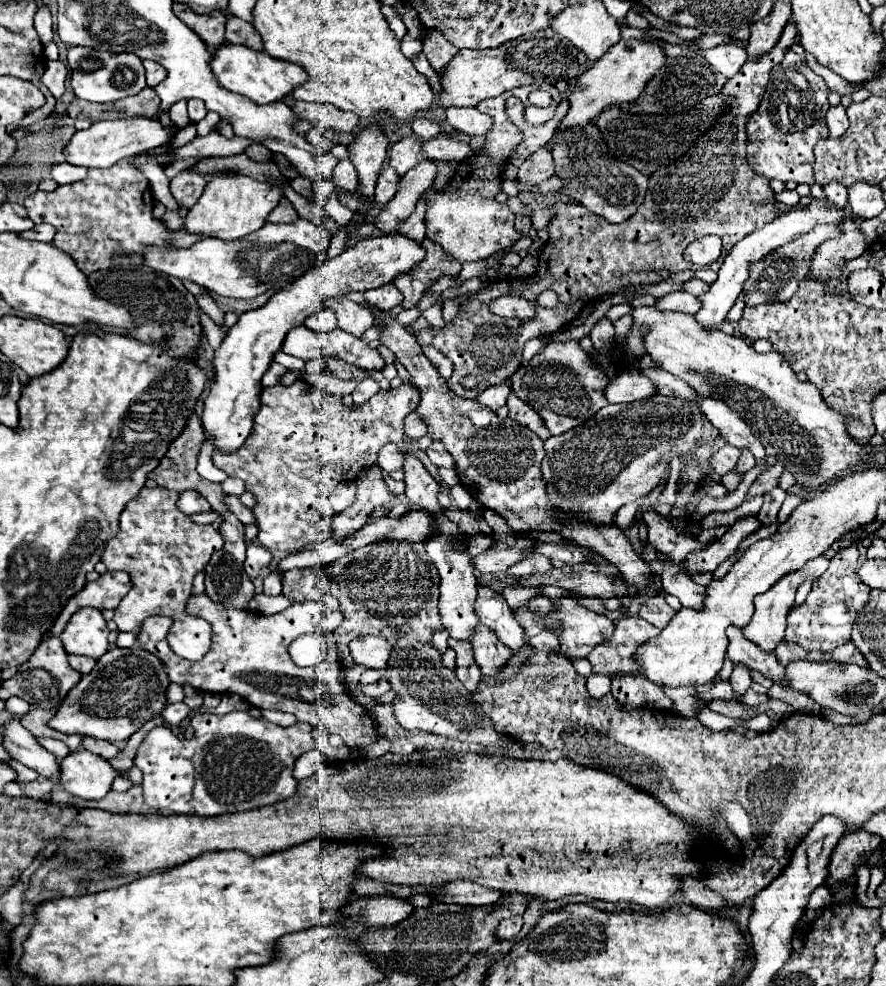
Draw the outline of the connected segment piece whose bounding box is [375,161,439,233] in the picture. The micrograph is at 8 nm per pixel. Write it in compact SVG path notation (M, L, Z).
M423 161L401 177L397 195L383 207L381 215L375 219L375 225L381 229L381 233L397 231L399 223L415 211L415 203L421 199L421 195L429 191L437 173L439 167L435 161Z

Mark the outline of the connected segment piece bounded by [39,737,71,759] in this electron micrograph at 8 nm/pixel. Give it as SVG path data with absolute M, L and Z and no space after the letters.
M41 737L39 743L41 743L47 751L51 751L55 757L59 757L59 759L65 759L65 757L71 753L69 747L67 747L63 741L57 741L57 739L45 739L45 737Z

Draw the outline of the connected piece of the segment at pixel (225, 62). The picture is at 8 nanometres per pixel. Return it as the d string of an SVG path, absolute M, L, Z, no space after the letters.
M223 43L215 51L213 73L217 75L219 83L225 89L243 95L257 105L281 101L285 95L291 95L295 87L303 85L309 79L303 67L297 67L293 63L281 63L279 59L273 59L265 51L249 51L249 47L235 47L231 43Z

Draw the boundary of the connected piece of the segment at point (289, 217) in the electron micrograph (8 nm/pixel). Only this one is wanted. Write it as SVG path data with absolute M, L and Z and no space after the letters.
M281 197L279 205L267 217L267 223L293 223L293 221L297 221L297 217L299 215L293 209L293 205L287 201L287 197Z

